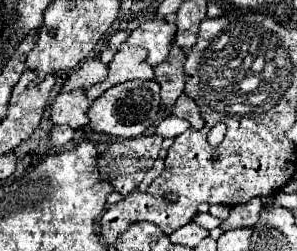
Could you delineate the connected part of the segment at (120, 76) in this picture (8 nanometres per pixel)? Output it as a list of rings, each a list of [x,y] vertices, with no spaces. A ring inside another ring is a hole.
[[[123,43],[115,55],[115,59],[109,65],[109,77],[91,89],[87,89],[89,101],[101,97],[109,87],[117,83],[125,83],[131,79],[153,79],[153,67],[145,61],[147,51],[143,49],[133,49],[127,43]]]

